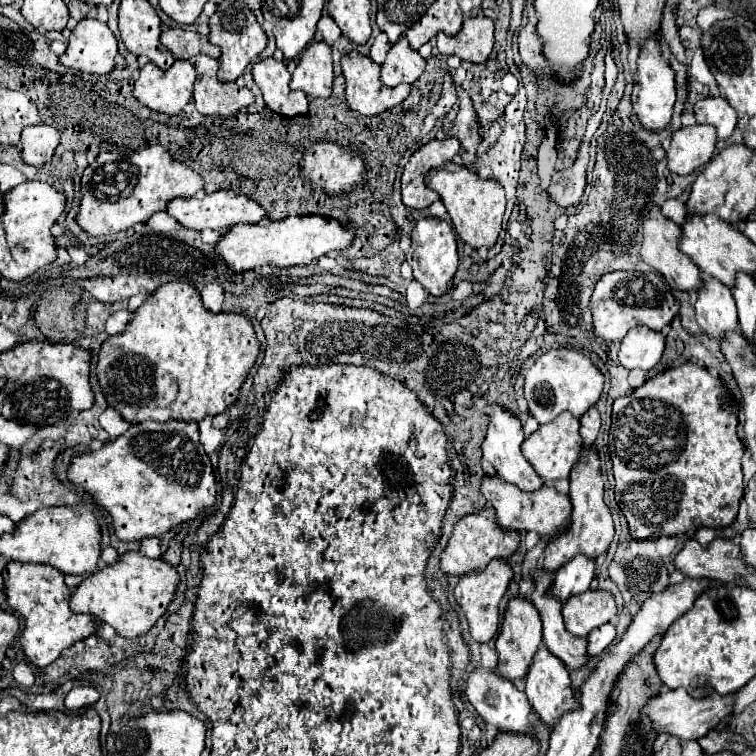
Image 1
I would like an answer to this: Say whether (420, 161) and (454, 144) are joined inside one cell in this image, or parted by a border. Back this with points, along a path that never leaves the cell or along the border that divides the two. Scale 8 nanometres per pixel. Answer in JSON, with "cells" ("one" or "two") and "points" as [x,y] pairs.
{"cells":"one","points":[[435,153]]}

